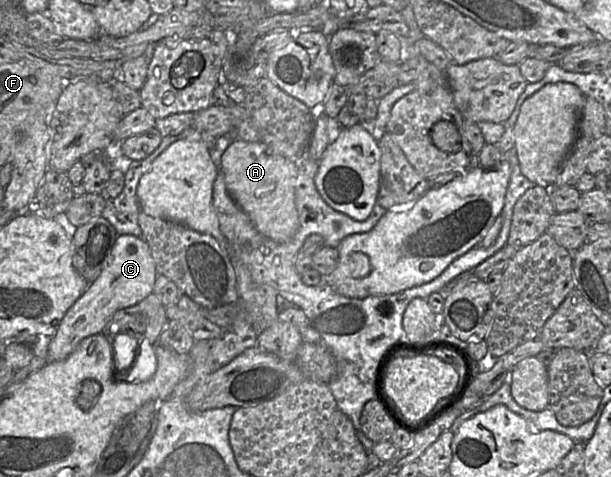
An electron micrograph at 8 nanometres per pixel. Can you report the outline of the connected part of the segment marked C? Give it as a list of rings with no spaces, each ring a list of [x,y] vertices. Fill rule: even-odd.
[[[130,234],[118,235],[109,263],[66,312],[55,335],[50,338],[47,361],[63,360],[77,348],[83,339],[103,333],[118,310],[136,305],[153,292],[157,275],[155,261],[146,240]]]

